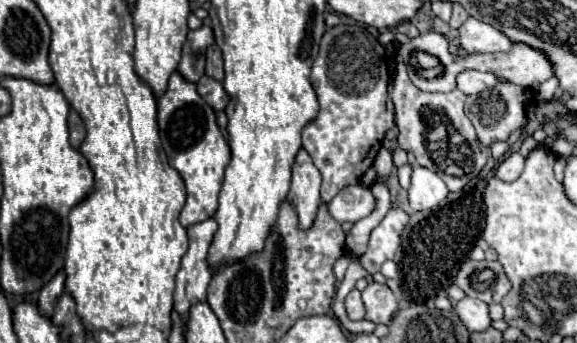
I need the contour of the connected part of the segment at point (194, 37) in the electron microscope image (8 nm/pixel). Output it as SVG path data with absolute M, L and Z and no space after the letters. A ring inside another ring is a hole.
M206 24L198 30L188 32L188 38L182 46L182 60L178 64L178 72L188 82L198 82L200 76L204 74L206 50L212 42L214 42L214 34L212 34L212 28Z

